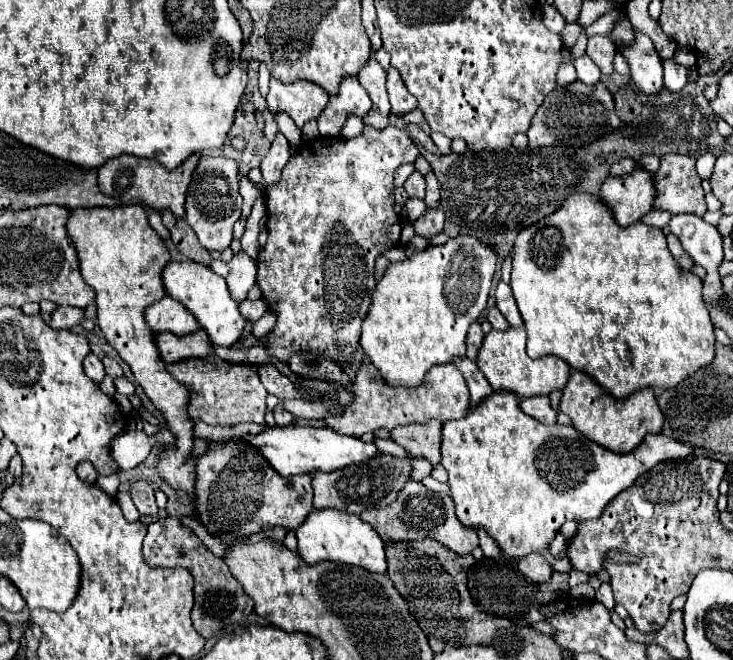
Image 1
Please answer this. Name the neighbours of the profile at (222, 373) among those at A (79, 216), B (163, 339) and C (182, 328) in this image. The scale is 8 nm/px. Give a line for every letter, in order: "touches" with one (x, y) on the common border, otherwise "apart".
A: touches (182, 385)
B: touches (189, 357)
C: apart

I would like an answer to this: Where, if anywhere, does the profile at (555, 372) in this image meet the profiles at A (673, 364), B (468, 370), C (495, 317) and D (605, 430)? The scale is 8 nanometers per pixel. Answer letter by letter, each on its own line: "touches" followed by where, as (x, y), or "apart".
A: touches (543, 355)
B: touches (484, 376)
C: touches (500, 329)
D: touches (567, 379)

